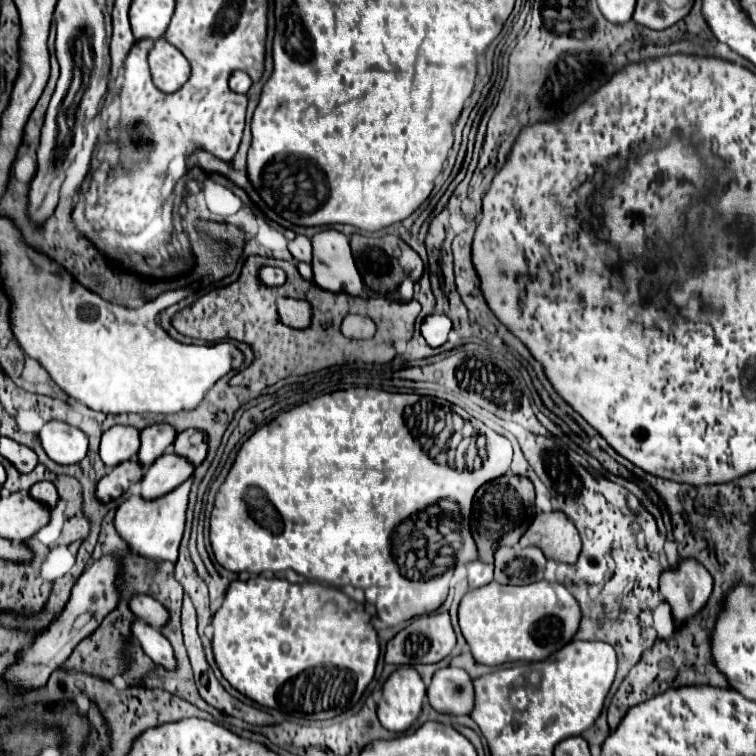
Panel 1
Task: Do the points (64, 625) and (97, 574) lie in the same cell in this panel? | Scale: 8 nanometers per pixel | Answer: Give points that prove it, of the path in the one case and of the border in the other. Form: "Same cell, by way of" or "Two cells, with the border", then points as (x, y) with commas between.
Same cell, by way of (83, 600)

